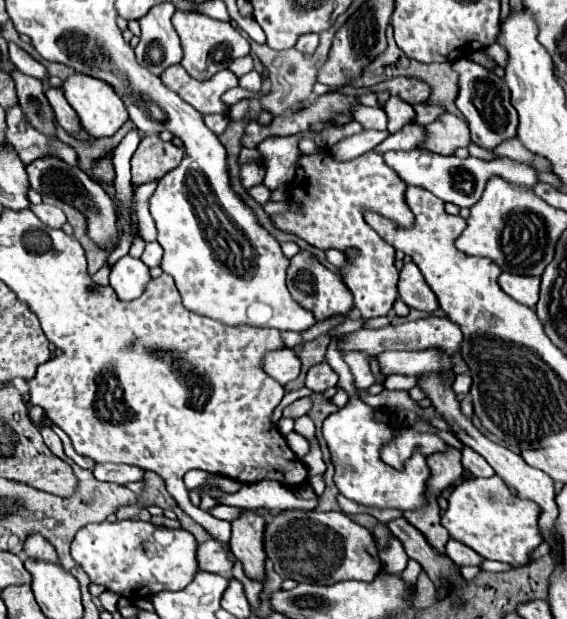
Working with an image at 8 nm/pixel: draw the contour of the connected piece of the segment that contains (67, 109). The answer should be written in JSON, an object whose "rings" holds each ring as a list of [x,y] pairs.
{"rings":[[[49,88],[47,90],[47,98],[49,98],[49,104],[55,112],[55,118],[59,122],[59,126],[67,132],[79,132],[81,130],[81,124],[79,124],[79,118],[75,114],[75,110],[69,106],[69,102],[65,100],[65,94],[61,88]]]}

